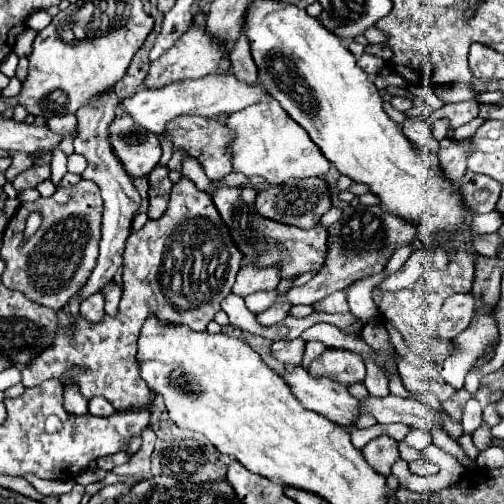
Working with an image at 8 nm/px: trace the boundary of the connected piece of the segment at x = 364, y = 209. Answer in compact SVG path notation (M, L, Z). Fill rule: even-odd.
M347 206L343 208L341 218L333 226L329 226L327 232L329 232L327 238L329 248L325 256L325 268L321 268L321 272L317 272L309 284L301 288L291 288L283 296L283 300L293 304L315 304L325 296L351 286L355 280L383 272L393 252L415 240L413 224L399 220L389 212L383 212L379 206L357 206L357 208Z

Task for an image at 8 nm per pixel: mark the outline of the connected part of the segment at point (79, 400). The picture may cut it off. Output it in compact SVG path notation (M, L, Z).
M69 386L65 388L65 410L69 414L75 414L75 416L81 416L81 414L87 414L87 400L79 394L79 388L75 386Z

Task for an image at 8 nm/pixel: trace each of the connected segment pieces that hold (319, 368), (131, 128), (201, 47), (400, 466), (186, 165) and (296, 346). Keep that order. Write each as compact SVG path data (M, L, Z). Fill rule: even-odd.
M327 348L319 358L315 358L309 366L305 366L311 376L329 378L337 384L357 384L365 380L365 364L363 358L355 352Z
M119 114L109 124L109 142L113 142L113 152L129 176L147 176L161 158L161 144L153 132L145 132L145 128L137 128L129 116Z
M193 24L177 40L177 44L173 44L173 48L169 48L161 58L151 62L151 70L149 70L143 84L145 84L145 88L163 88L171 82L189 80L189 78L203 78L211 72L217 72L223 66L225 58L227 56L225 56L225 52L221 52L221 44L213 44L213 40L209 40L209 32L205 32L205 28L197 28L197 24Z
M434 444L427 447L427 454L426 449L422 452L422 457L427 462L439 465L441 469L439 474L435 474L431 478L415 476L409 472L405 460L397 460L393 472L399 480L399 486L405 486L405 488L417 490L417 492L437 492L437 490L443 490L447 486L453 486L465 474L465 468L457 462L457 458L453 458L451 454L447 454Z
M187 158L187 160L183 162L182 175L185 176L185 178L189 178L193 184L197 184L201 190L209 192L209 194L215 190L215 188L211 186L211 180L205 176L201 164L195 162L195 160L191 160L191 158Z
M295 338L295 340L279 340L279 342L273 342L271 344L271 352L273 352L273 358L277 358L283 364L301 366L303 352L305 352L305 342L301 338Z

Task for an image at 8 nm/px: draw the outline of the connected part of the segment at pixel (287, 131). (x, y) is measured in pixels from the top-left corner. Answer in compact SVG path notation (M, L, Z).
M259 102L247 106L241 112L235 112L227 120L229 128L235 132L233 142L233 172L243 172L247 178L261 176L271 186L283 184L289 178L311 178L311 176L325 176L331 168L329 160L315 148L313 140L305 136L305 130L299 124L289 120L289 114L275 102Z

